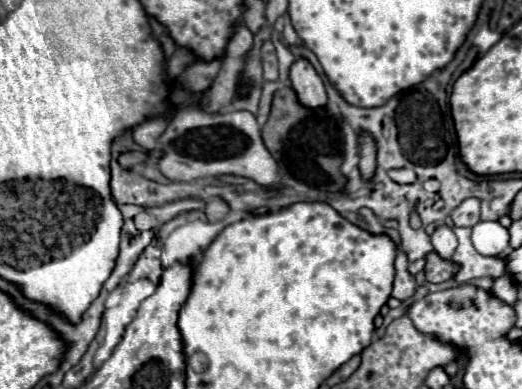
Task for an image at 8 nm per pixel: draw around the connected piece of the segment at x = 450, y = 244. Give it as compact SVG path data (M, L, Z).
M439 226L439 228L433 232L431 242L433 242L433 250L435 250L443 260L451 260L451 258L453 258L455 248L457 248L457 238L455 238L455 234L453 234L451 228Z

